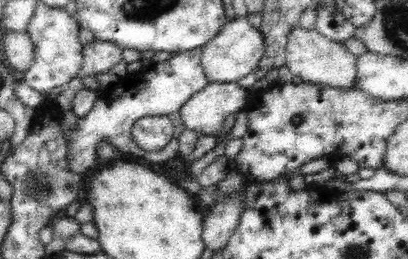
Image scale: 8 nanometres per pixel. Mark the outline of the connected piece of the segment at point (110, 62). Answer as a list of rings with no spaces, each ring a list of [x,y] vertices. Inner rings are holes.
[[[95,40],[84,45],[81,74],[92,76],[108,73],[123,60],[123,49],[113,43]]]

